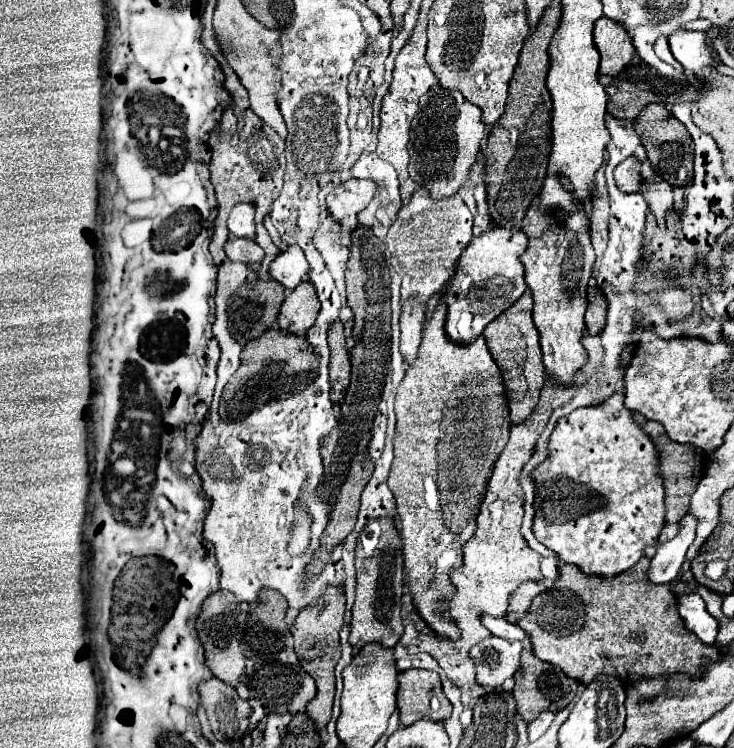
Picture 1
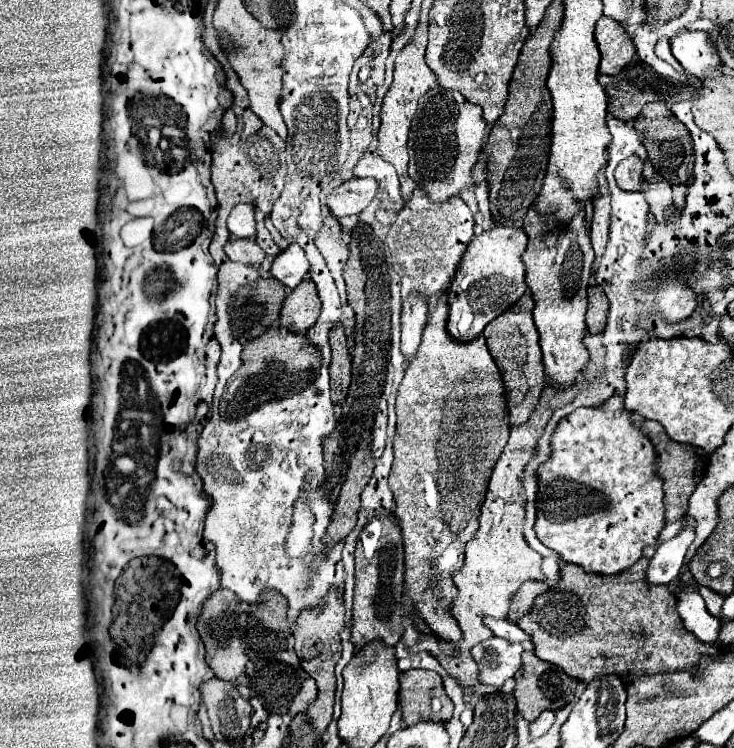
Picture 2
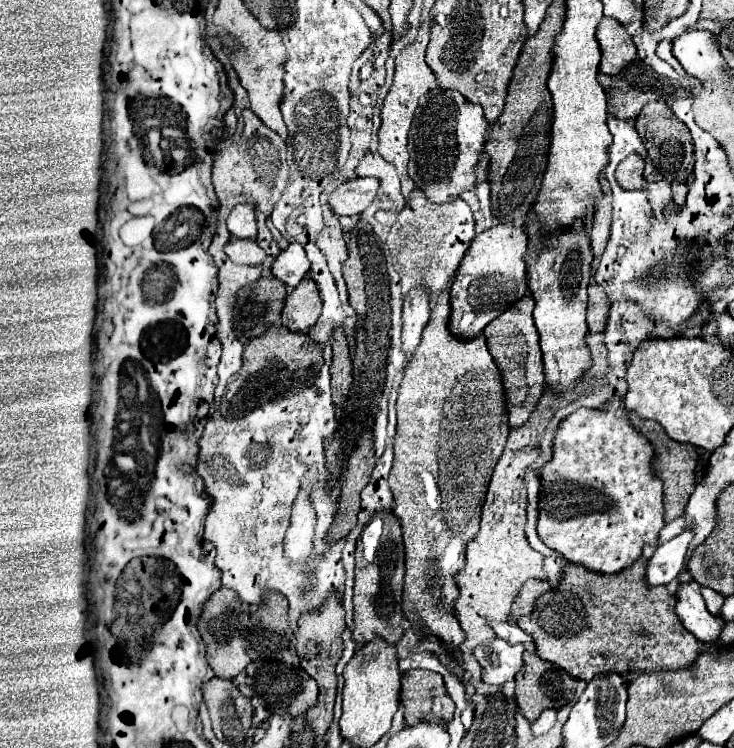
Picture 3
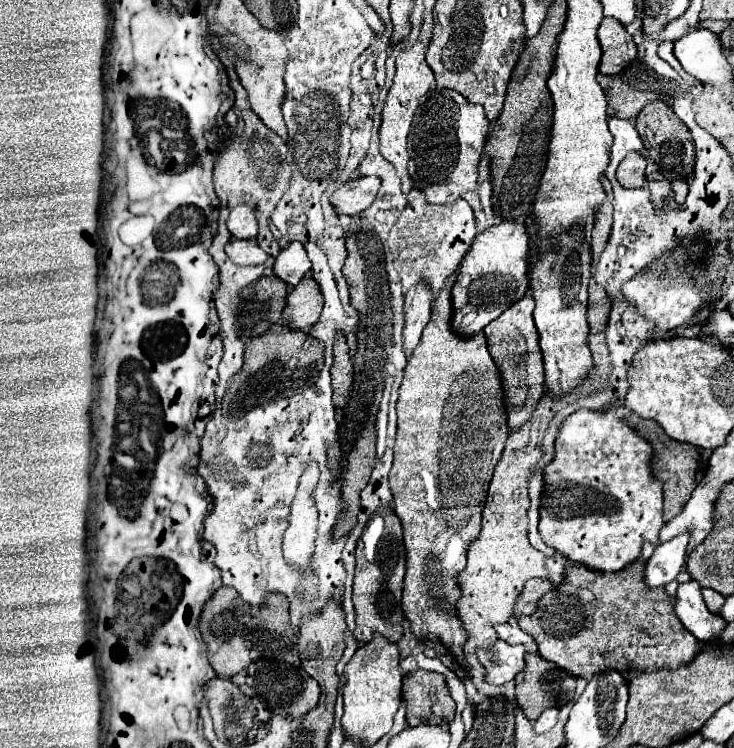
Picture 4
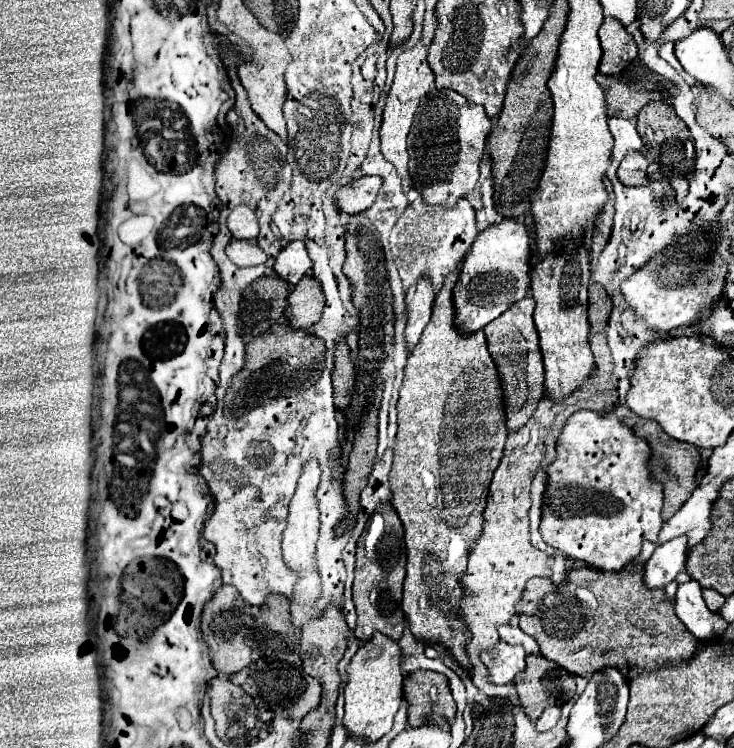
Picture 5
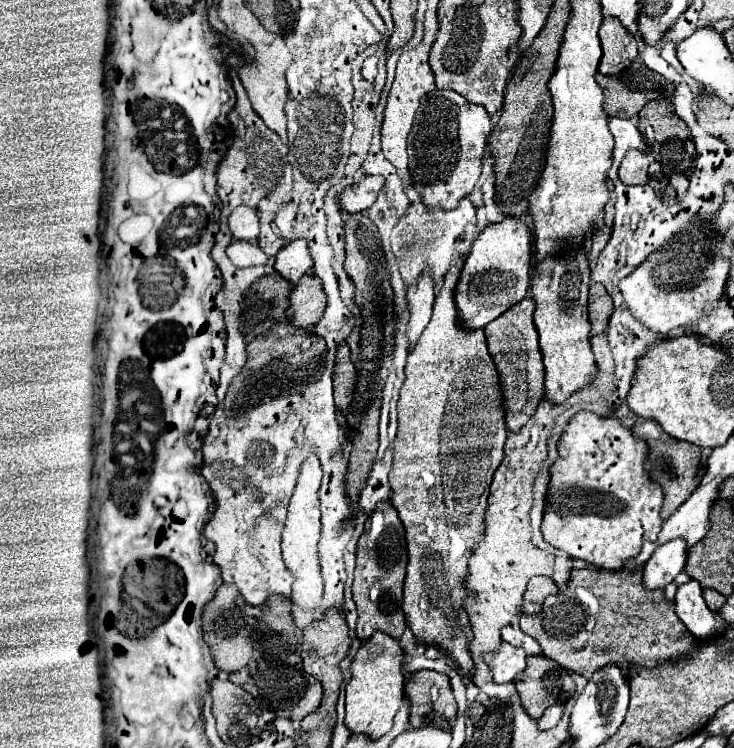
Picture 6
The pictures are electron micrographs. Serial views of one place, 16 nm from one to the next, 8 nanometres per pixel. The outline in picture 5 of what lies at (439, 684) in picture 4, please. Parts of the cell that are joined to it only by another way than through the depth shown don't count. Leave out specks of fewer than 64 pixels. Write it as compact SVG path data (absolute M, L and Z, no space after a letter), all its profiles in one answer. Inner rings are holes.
M418 670L404 682L404 696L410 704L408 722L418 728L422 724L450 730L456 718L456 702L448 688L448 678L438 672Z

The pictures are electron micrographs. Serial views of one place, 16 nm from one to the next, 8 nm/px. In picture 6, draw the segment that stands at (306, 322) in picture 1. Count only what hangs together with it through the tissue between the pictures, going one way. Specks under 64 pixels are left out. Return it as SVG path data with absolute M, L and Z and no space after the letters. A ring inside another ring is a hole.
M306 274L290 294L290 308L286 310L286 316L294 326L308 330L322 318L326 300L320 278L316 274Z

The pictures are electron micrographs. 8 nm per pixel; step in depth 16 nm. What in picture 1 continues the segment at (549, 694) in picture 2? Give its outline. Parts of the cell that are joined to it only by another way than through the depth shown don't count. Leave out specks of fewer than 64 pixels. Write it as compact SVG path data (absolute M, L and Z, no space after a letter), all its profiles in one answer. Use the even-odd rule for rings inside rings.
M524 650L522 652L522 664L514 676L516 680L516 686L514 686L514 698L516 698L516 710L518 714L530 722L530 720L536 720L536 716L544 710L552 710L552 712L558 712L560 708L568 706L576 694L576 686L578 682L568 678L560 668L548 664L548 662L542 662L534 656L534 652L530 650Z

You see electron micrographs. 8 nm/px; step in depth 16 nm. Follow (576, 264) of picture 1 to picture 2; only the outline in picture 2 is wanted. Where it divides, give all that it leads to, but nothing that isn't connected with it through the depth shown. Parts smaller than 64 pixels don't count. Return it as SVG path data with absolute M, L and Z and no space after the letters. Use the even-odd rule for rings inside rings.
M532 208L524 218L524 232L528 234L528 250L522 256L526 264L526 282L534 298L534 324L540 334L544 354L546 382L556 390L568 390L590 362L588 348L584 348L586 328L586 290L590 282L594 250L590 246L586 220L576 216L560 230L546 230L544 220Z

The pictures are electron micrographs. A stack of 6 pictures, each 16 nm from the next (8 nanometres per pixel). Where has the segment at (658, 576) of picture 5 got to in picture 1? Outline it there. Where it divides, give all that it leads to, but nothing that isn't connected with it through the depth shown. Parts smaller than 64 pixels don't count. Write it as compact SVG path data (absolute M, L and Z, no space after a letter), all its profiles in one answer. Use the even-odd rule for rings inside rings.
M686 514L682 518L680 532L672 540L660 544L656 548L654 558L650 560L648 580L652 584L670 584L672 580L678 578L680 568L686 560L686 550L694 542L694 532L696 532L696 520Z

